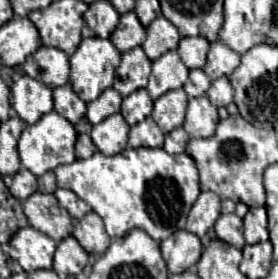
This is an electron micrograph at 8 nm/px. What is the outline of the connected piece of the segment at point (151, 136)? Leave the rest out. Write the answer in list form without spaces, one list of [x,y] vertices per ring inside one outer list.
[[[148,116],[148,120],[142,120],[140,124],[130,128],[130,148],[140,148],[140,146],[150,146],[150,148],[160,148],[164,144],[164,134],[156,126],[156,122]]]

